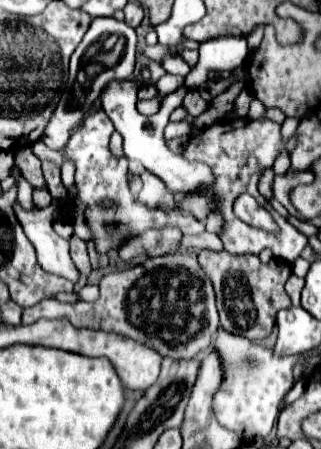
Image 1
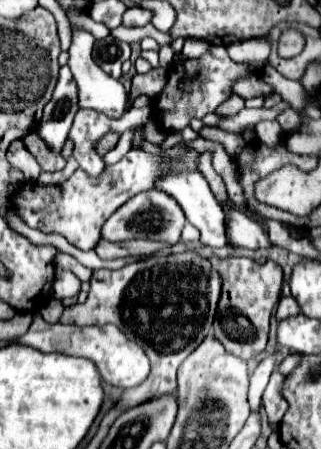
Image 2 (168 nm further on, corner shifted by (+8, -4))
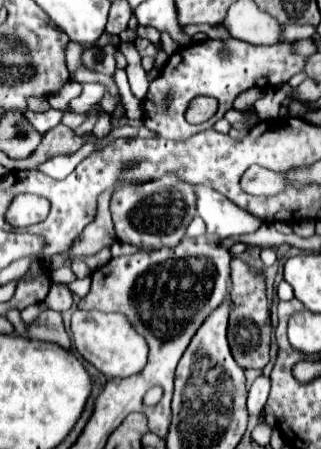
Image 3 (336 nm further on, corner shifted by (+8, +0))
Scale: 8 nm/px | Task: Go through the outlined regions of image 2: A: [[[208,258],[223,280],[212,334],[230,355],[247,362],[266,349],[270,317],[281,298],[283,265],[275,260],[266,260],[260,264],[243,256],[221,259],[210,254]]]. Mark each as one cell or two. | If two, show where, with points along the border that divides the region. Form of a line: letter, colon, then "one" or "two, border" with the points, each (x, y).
A: one

